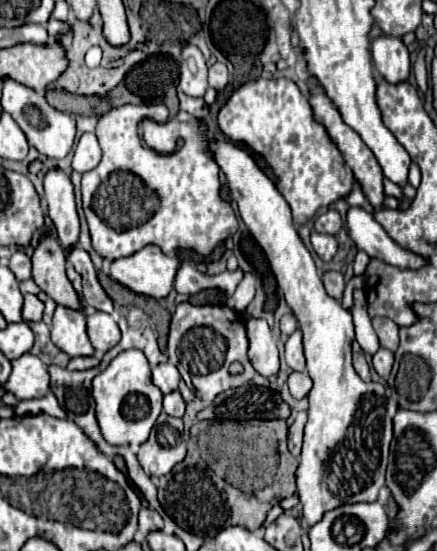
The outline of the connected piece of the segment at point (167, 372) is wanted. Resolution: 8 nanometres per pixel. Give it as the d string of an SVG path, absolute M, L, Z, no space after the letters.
M171 362L157 364L151 370L153 370L153 384L159 386L159 390L163 394L169 394L169 392L177 390L177 384L181 380L181 374L179 374L179 370Z

